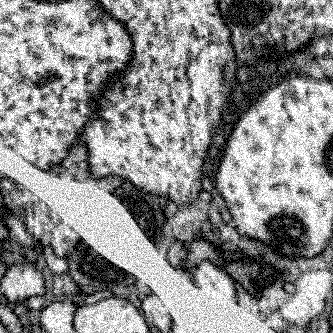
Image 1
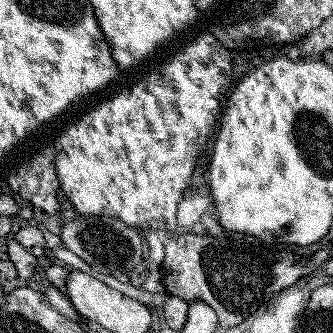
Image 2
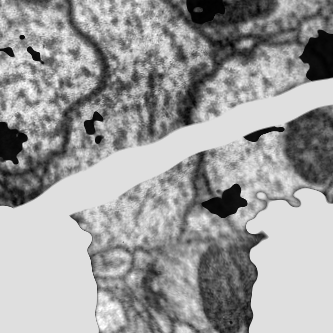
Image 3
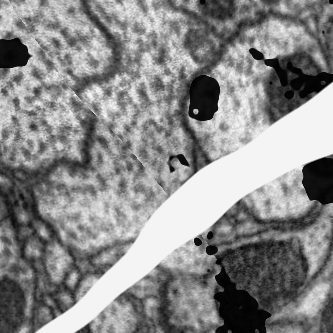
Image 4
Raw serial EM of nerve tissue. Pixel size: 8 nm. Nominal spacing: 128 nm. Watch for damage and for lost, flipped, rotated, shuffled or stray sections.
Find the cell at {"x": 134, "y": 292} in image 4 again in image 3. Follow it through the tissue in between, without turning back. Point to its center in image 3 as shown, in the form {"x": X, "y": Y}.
{"x": 111, "y": 263}

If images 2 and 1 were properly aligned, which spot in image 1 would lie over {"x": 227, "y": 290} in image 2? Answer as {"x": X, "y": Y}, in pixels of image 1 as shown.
{"x": 249, "y": 275}

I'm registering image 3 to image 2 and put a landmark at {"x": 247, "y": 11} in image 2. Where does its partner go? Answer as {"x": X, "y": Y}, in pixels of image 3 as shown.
{"x": 233, "y": 10}

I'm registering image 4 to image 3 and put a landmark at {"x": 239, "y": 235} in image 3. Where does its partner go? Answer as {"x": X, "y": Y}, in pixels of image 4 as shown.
{"x": 253, "y": 237}

